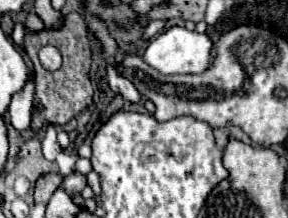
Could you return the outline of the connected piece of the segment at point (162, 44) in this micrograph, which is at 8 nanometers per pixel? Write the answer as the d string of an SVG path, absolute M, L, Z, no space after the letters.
M171 26L169 30L161 32L155 40L151 40L145 48L143 60L155 68L157 72L165 76L173 74L199 74L201 70L207 70L213 62L213 42L207 34L191 32L183 26Z

